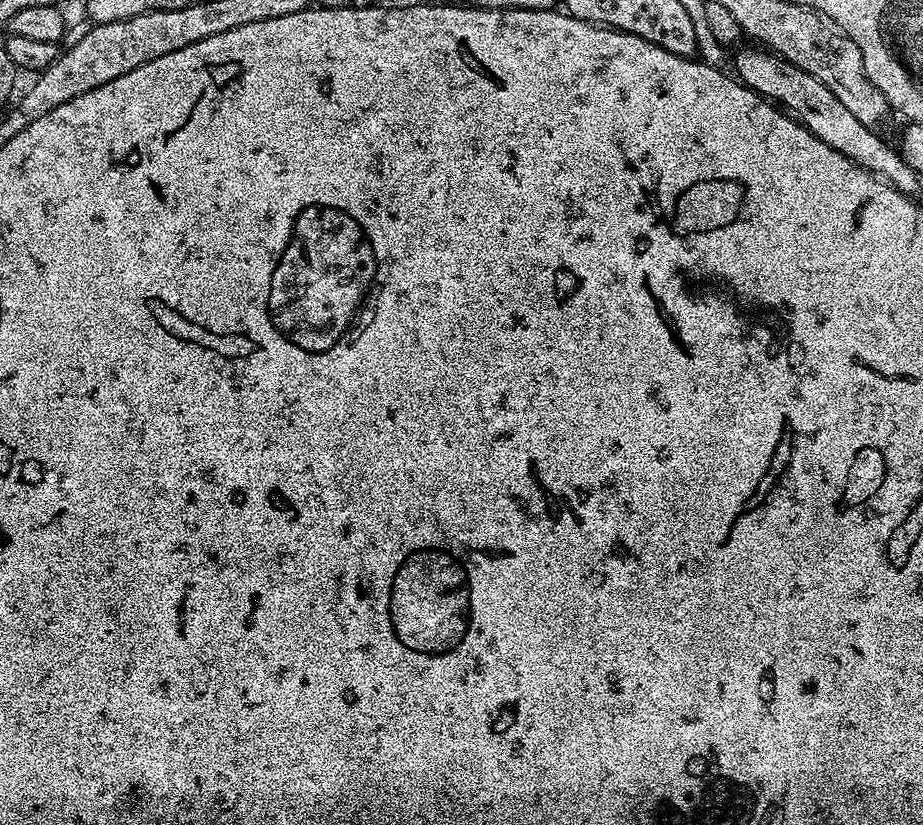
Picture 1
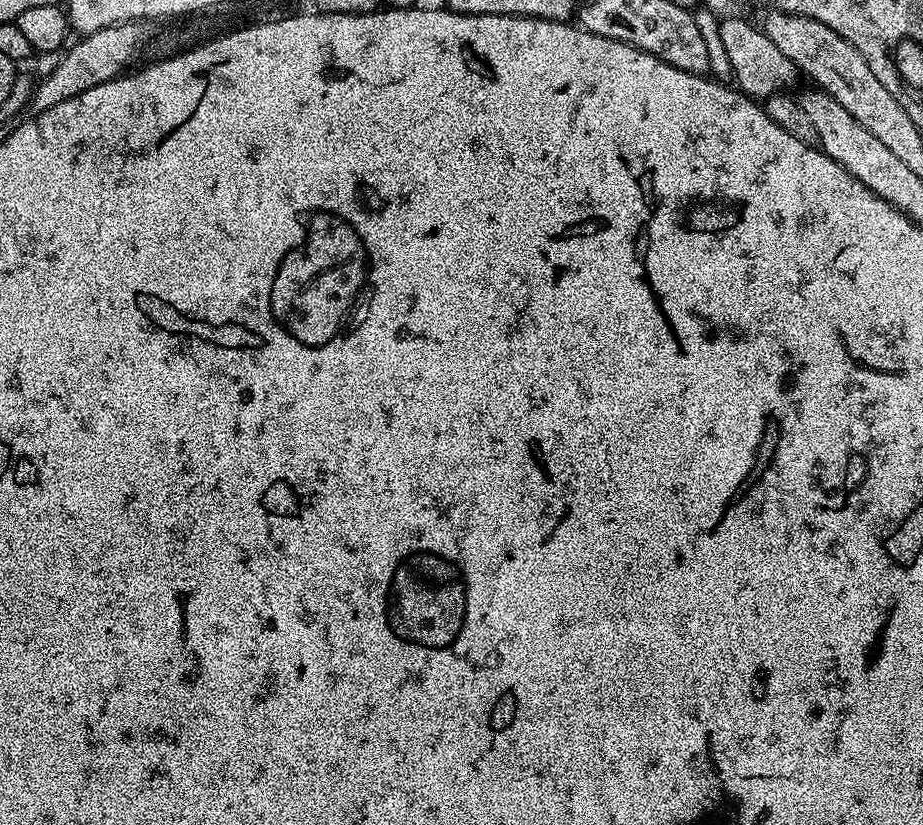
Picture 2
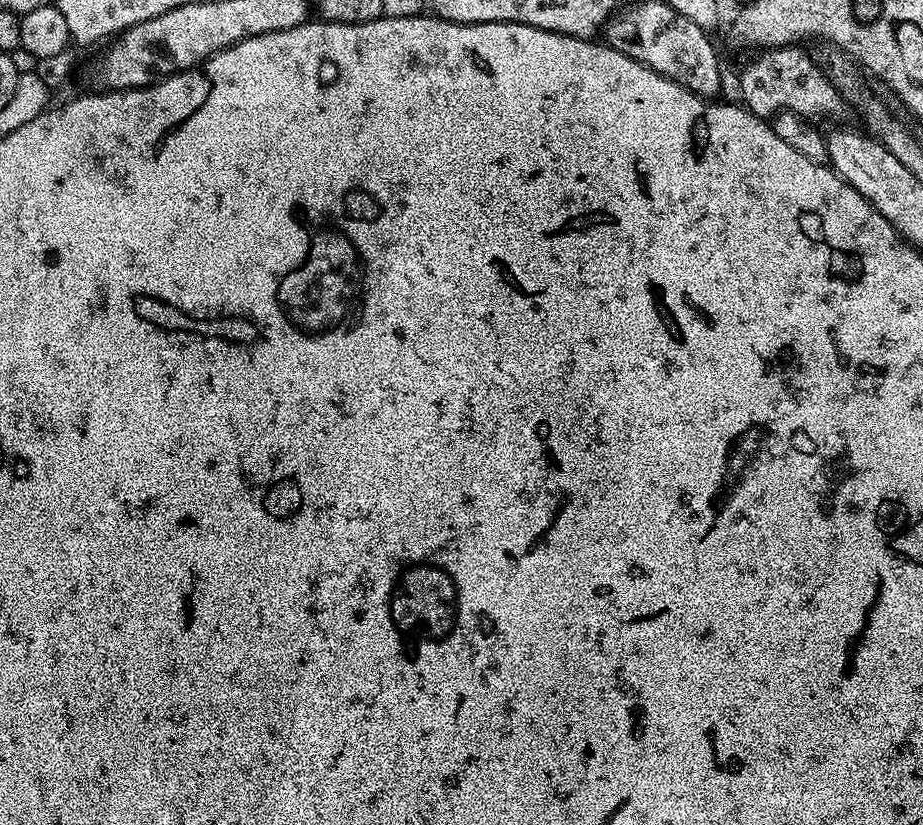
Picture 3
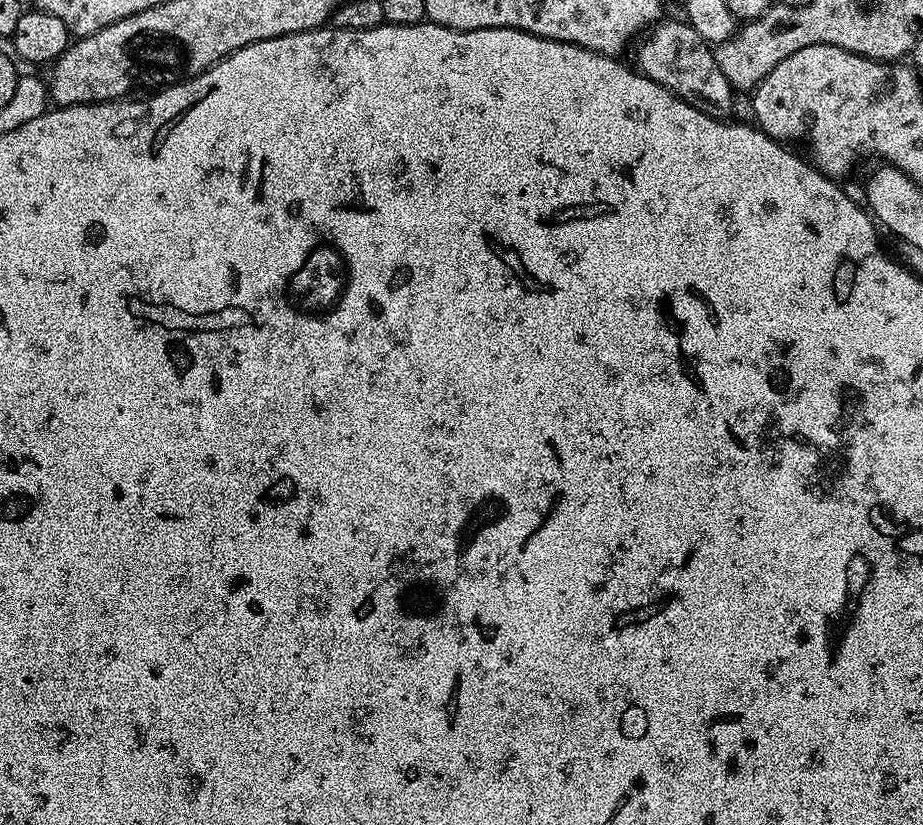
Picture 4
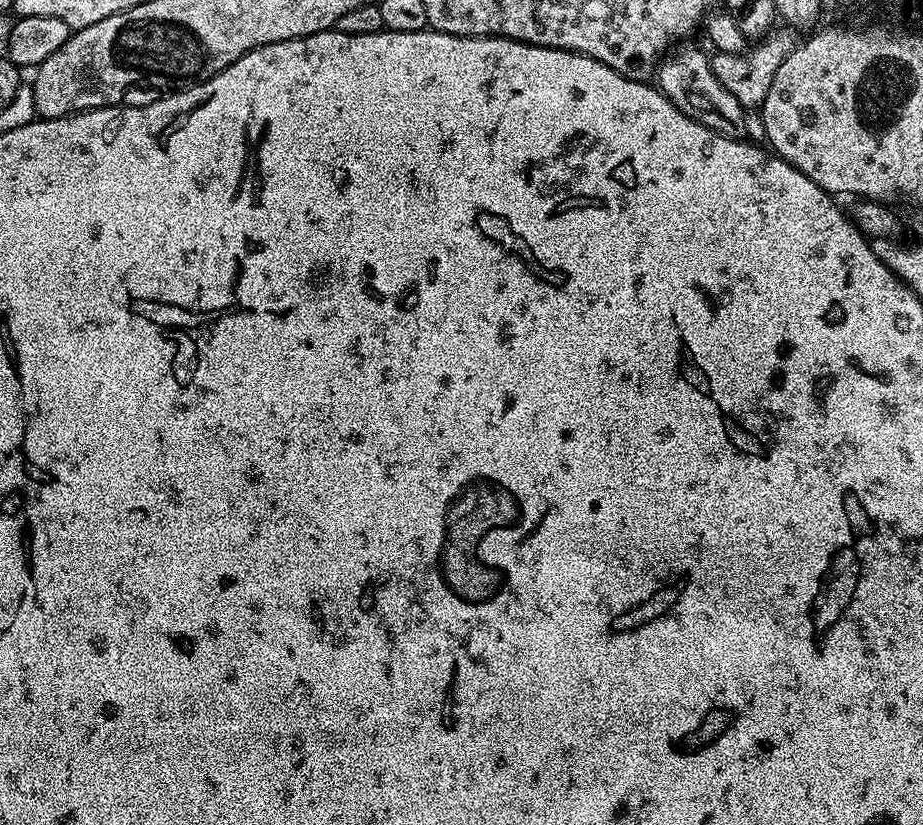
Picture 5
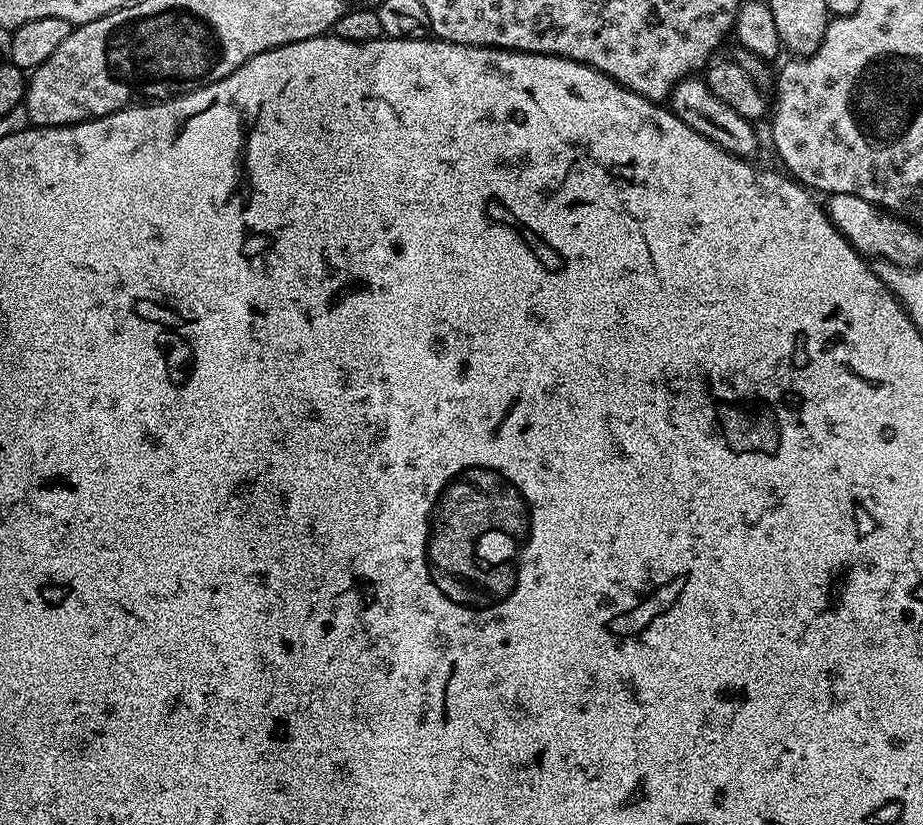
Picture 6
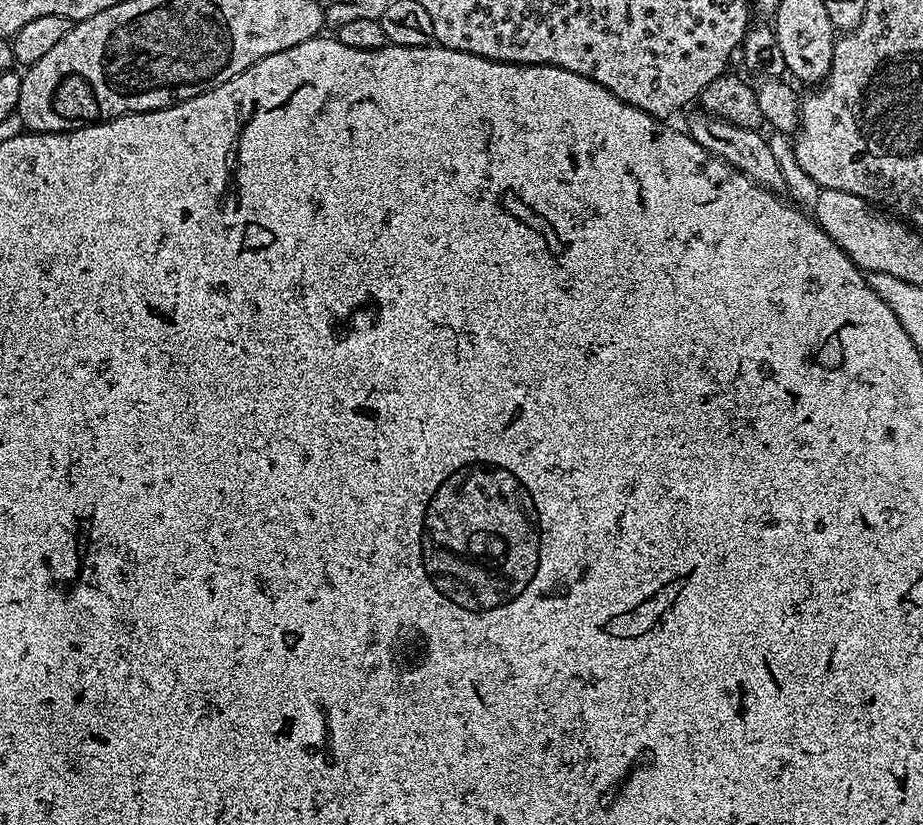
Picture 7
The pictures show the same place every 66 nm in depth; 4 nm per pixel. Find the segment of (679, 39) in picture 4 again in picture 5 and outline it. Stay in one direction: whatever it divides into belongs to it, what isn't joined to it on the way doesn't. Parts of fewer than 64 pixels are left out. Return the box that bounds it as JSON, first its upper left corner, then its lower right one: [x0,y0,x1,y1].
[654,44,745,137]

